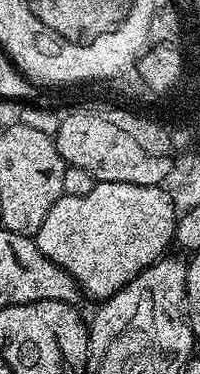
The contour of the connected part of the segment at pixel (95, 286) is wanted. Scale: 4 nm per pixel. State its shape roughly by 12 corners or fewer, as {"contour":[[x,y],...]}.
{"contour":[[98,182],[48,210],[38,249],[107,300],[176,236],[156,184]]}

